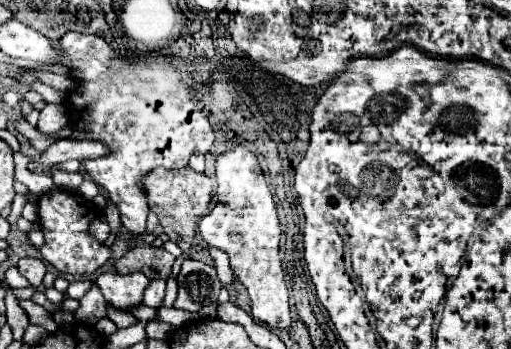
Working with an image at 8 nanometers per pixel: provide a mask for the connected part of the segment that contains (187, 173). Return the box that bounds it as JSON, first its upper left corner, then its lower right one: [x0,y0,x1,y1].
[141,167,213,255]

